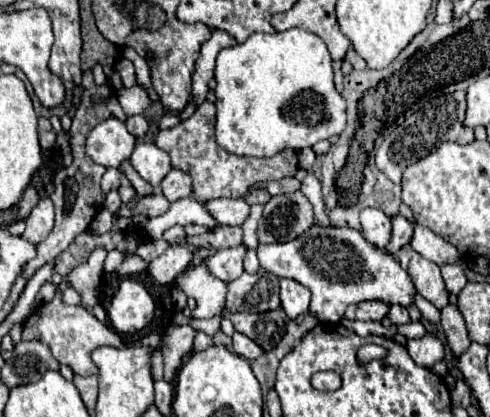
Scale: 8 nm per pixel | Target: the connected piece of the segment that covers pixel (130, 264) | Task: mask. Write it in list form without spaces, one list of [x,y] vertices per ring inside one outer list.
[[[130,256],[130,258],[126,258],[124,260],[124,264],[120,266],[120,270],[118,270],[118,274],[122,274],[122,276],[128,276],[128,274],[138,274],[140,272],[140,268],[146,268],[148,264],[140,258],[140,256]]]

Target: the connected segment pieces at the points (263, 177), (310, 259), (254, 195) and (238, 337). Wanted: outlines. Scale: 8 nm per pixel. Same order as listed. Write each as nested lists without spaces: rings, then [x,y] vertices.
[[[204,102],[196,112],[180,122],[176,128],[166,128],[158,132],[158,148],[166,150],[172,166],[188,172],[192,176],[192,190],[198,202],[208,202],[212,198],[242,198],[250,186],[268,180],[282,180],[294,176],[298,170],[298,158],[294,150],[284,150],[272,158],[248,158],[236,156],[220,148],[214,140],[214,114],[216,108],[210,102]]]
[[[312,226],[308,232],[286,244],[258,246],[258,260],[266,272],[278,278],[292,278],[312,292],[310,314],[320,322],[340,322],[346,306],[364,300],[380,300],[384,304],[414,304],[414,282],[400,262],[386,250],[370,244],[362,232],[338,226]]]
[[[256,188],[252,190],[248,196],[246,196],[246,202],[248,204],[266,204],[270,200],[270,194],[266,188]]]
[[[234,332],[232,340],[234,340],[234,344],[232,344],[234,352],[248,358],[248,360],[254,360],[254,358],[258,358],[262,354],[262,348],[254,340],[250,340],[248,336],[244,336],[240,332]]]

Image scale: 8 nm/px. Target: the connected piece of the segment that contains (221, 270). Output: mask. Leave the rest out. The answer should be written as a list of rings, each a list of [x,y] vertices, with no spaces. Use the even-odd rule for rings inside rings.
[[[234,246],[234,248],[226,248],[226,250],[218,250],[212,258],[208,258],[208,272],[214,278],[220,278],[224,282],[232,282],[234,278],[238,278],[244,268],[242,268],[242,258],[246,254],[246,246]]]

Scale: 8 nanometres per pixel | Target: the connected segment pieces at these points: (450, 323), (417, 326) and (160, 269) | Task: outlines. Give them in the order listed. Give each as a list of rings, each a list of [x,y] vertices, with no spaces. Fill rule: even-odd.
[[[448,304],[442,310],[442,318],[440,318],[440,326],[446,334],[448,346],[454,352],[454,356],[460,356],[468,346],[470,346],[470,338],[468,338],[468,330],[464,324],[464,316],[458,308],[458,304]]]
[[[410,322],[398,328],[400,334],[404,334],[406,338],[422,338],[426,334],[426,326],[422,322]]]
[[[170,246],[162,256],[154,258],[148,266],[150,276],[158,284],[170,284],[192,260],[192,252],[186,246]]]

